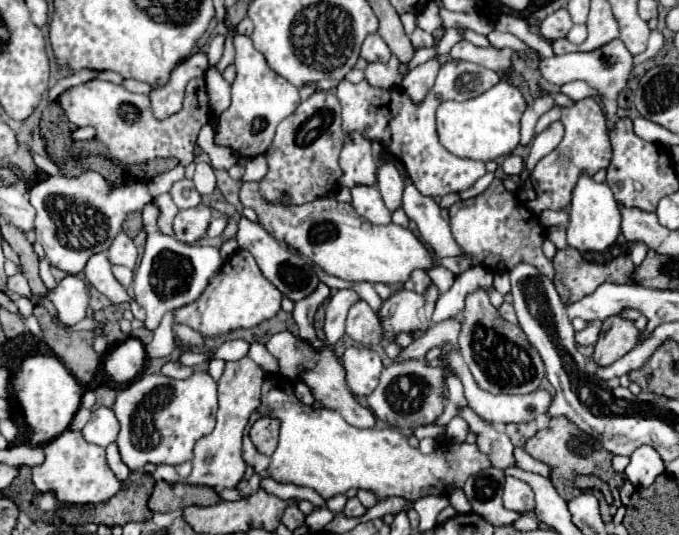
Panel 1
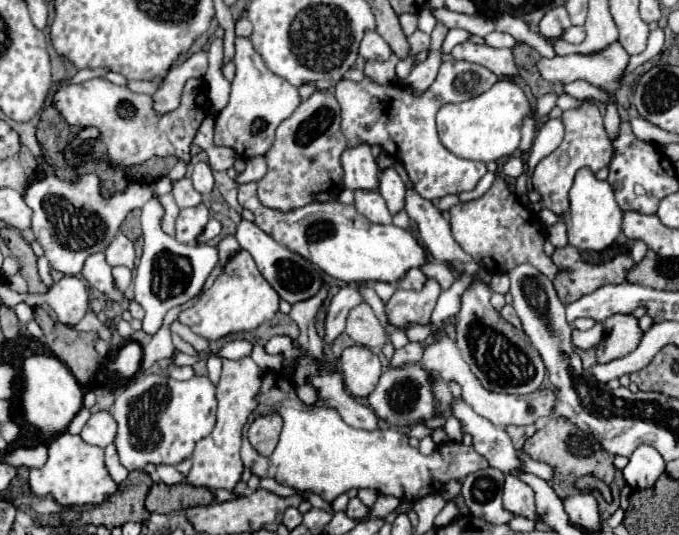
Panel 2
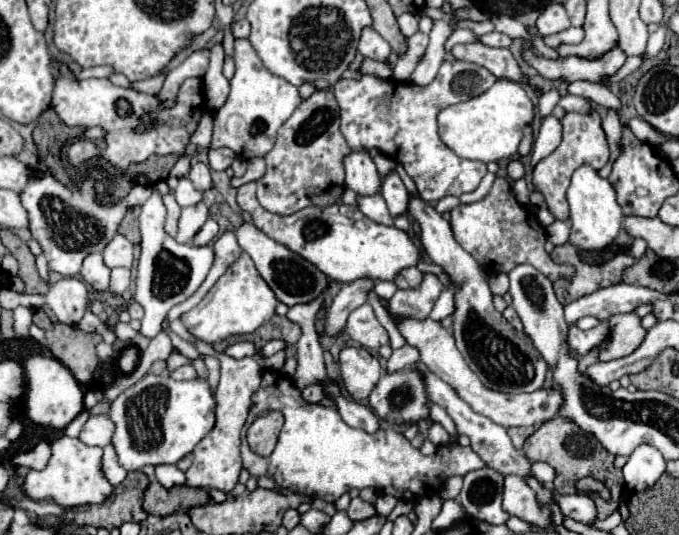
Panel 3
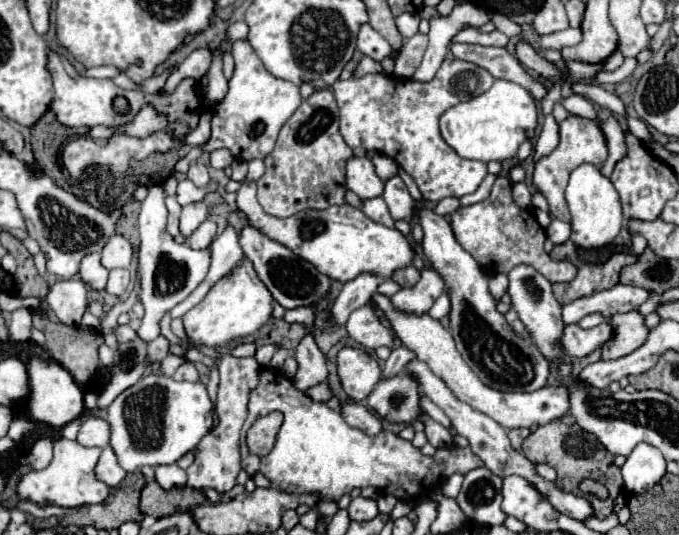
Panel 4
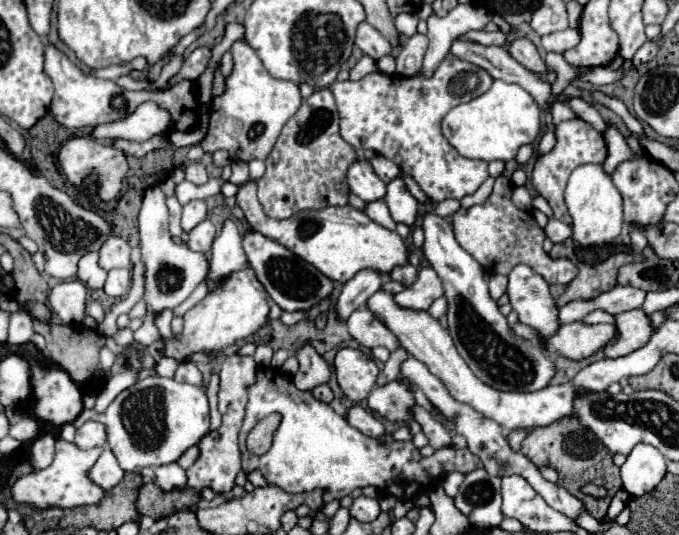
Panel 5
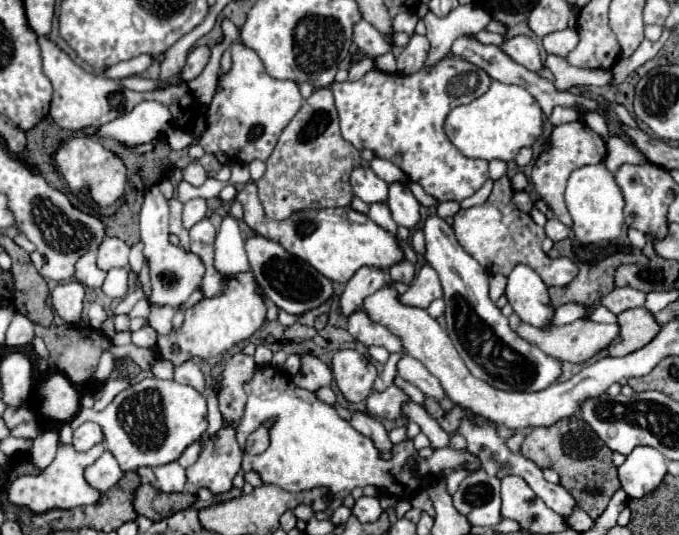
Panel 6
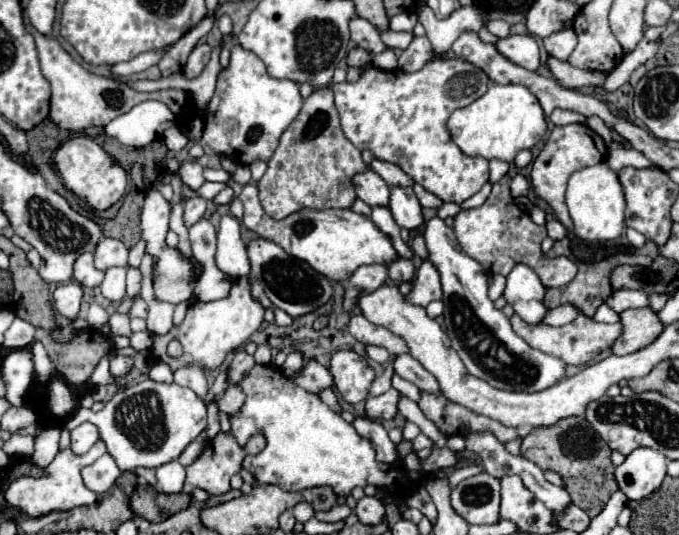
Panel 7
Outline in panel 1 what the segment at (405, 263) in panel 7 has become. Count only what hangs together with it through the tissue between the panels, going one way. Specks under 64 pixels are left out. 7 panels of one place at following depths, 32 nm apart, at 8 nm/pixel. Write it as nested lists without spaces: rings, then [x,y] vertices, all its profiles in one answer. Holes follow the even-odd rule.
[[[416,270],[416,272],[412,272],[412,276],[410,276],[410,280],[404,284],[404,288],[414,290],[414,292],[418,292],[418,294],[424,294],[424,292],[430,288],[430,284],[432,284],[430,276],[428,276],[424,270]]]

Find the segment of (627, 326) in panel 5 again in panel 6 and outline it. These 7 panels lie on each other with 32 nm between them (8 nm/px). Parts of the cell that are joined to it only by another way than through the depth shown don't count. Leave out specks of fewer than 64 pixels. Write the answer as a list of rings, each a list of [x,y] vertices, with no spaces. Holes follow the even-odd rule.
[[[632,308],[618,314],[618,326],[620,334],[608,346],[610,356],[626,356],[632,354],[634,350],[640,350],[660,330],[660,326],[654,322],[652,314],[646,308]]]

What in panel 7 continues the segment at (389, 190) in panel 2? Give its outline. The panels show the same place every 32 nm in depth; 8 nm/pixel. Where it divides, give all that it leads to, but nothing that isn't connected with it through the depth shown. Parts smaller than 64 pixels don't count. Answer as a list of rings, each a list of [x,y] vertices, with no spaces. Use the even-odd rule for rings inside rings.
[[[400,186],[390,188],[390,212],[400,228],[416,230],[424,222],[422,206],[414,196],[412,188],[400,188]]]

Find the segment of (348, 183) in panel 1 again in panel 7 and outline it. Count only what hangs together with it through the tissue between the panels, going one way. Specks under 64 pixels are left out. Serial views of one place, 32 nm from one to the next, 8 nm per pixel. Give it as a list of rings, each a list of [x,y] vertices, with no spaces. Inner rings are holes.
[[[364,170],[352,178],[356,196],[364,200],[368,206],[388,206],[388,184],[374,172],[374,170]]]

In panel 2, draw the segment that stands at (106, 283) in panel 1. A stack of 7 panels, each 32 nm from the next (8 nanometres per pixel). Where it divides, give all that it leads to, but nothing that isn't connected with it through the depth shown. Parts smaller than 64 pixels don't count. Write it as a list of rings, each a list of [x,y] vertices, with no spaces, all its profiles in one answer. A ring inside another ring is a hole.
[[[100,252],[100,254],[92,254],[92,256],[86,260],[86,264],[84,264],[84,268],[82,268],[82,274],[84,274],[84,278],[88,280],[88,284],[90,284],[94,290],[102,292],[102,294],[108,296],[112,302],[122,302],[122,300],[126,300],[124,292],[120,292],[120,288],[116,288],[116,284],[114,284],[114,280],[112,280],[112,268],[110,268],[108,262],[104,260],[104,254],[102,254],[102,252]]]

